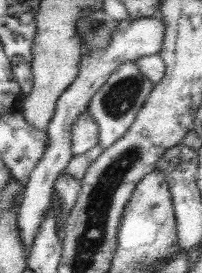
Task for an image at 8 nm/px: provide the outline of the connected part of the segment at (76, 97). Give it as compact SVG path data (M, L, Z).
M159 16L124 19L121 20L120 27L116 29L110 44L106 48L95 48L83 53L78 76L58 97L54 114L49 122L49 145L30 173L28 182L24 187L22 203L19 205L17 227L28 256L46 211L52 204L52 194L55 191L56 179L61 175L74 155L71 149L71 128L74 119L79 114L82 114L82 111L87 110L92 96L98 92L100 87L106 84L106 80L123 62L134 62L143 56L159 54L164 42L164 35L165 26Z

